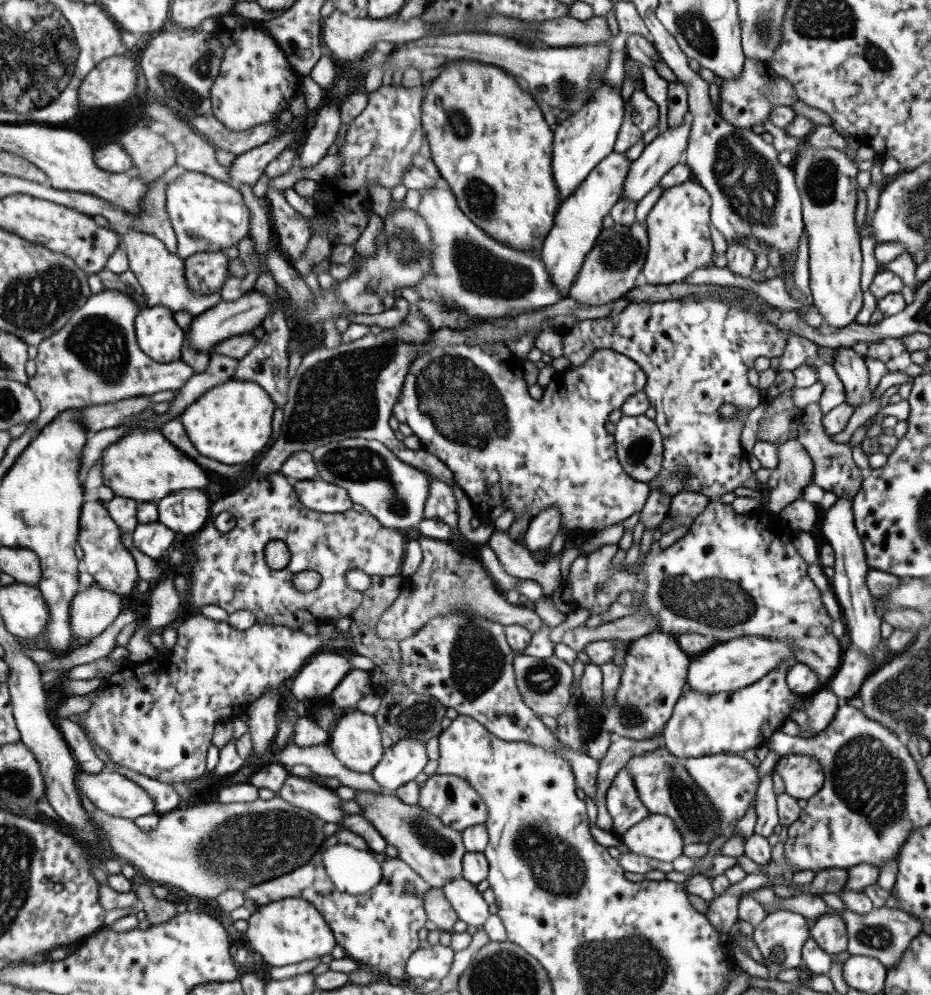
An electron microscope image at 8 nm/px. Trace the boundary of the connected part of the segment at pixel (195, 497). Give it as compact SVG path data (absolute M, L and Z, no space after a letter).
M179 490L157 503L159 521L179 534L199 532L212 516L213 504L203 490Z

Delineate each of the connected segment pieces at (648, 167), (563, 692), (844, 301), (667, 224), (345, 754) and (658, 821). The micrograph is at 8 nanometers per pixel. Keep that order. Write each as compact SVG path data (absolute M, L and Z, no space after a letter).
M691 118L679 123L679 126L667 127L659 133L650 143L643 147L639 157L630 162L630 167L623 183L623 193L619 200L631 200L639 202L651 188L658 185L660 178L677 163L682 162L683 152L687 146L688 136L691 130Z
M515 654L512 658L512 671L522 702L535 716L545 715L557 720L561 712L565 714L565 706L570 697L569 687L573 681L571 666L557 659L555 655L547 658L535 658L534 656Z
M805 140L790 165L801 200L801 217L809 246L809 290L823 324L843 328L855 320L862 305L860 240L854 212L857 165L843 151L832 147L810 149Z
M689 180L662 189L661 196L645 218L648 251L641 267L639 282L650 285L670 285L681 283L694 270L709 267L714 260L714 252L709 238L709 208L710 198L707 191L695 180Z
M357 710L342 714L328 734L327 746L345 768L360 773L370 773L384 750L374 716Z
M650 813L616 837L627 850L659 862L675 860L685 845L671 819L661 814Z

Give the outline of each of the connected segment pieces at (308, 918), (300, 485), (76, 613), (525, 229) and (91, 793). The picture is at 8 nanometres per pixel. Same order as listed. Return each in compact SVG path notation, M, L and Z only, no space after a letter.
M285 898L258 906L248 920L245 933L252 950L259 952L270 966L287 966L320 959L325 954L329 955L335 946L331 929L317 909L304 898Z
M323 479L297 481L294 485L302 503L320 513L342 513L351 508L353 500L343 487Z
M97 582L78 592L71 607L70 623L74 636L90 641L105 633L124 609L123 597L105 590Z
M452 60L451 62L442 63L437 69L429 72L432 75L429 83L424 90L424 97L420 106L421 128L424 132L424 138L427 139L430 158L437 167L441 178L445 180L450 188L456 205L460 212L484 231L489 237L493 238L513 250L522 250L523 252L539 251L543 239L554 226L555 211L557 211L557 191L554 185L551 172L552 157L552 131L543 121L542 110L537 107L519 80L509 75L503 68L493 66L492 64L483 64L475 60Z
M103 770L99 774L87 774L82 771L80 776L76 777L76 787L80 796L86 800L89 806L101 809L111 816L135 821L137 818L159 813L152 794L149 794L142 786L139 786L139 783L131 780L127 775L117 771Z

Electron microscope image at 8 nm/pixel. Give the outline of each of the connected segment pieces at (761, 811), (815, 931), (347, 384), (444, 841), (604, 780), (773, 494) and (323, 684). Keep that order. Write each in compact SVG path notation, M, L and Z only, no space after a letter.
M772 771L759 781L753 800L757 820L752 832L765 838L772 834L773 828L778 825L776 796L771 788L771 773Z
M834 913L819 916L810 925L809 933L823 953L832 956L849 950L844 922Z
M375 329L349 344L307 351L295 376L291 379L284 425L273 448L259 462L253 477L281 472L285 461L295 452L311 452L329 441L344 438L378 440L399 460L445 484L456 485L453 474L434 454L421 448L407 449L387 425L392 406L405 380L409 366L418 352L413 346L397 342L387 329Z
M356 790L353 800L360 806L365 820L385 839L386 844L398 850L396 856L414 870L433 889L439 889L453 879L461 877L462 856L465 854L460 831L445 827L437 816L429 814L418 804L403 804L394 791L380 792Z
M660 733L649 740L635 741L631 738L613 737L609 748L603 758L598 760L598 769L595 781L595 826L605 832L612 832L612 822L605 808L605 791L609 788L612 778L615 778L616 772L623 769L626 762L631 758L653 751L659 747Z
M795 439L786 440L777 447L777 487L770 489L763 500L763 511L778 516L780 510L800 498L803 489L811 483L811 457Z
M328 650L308 657L306 665L293 678L291 693L298 701L327 696L352 667L345 657Z

